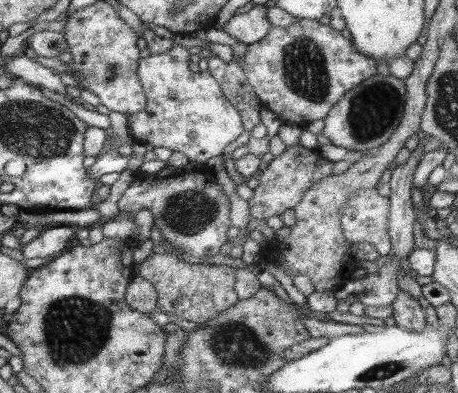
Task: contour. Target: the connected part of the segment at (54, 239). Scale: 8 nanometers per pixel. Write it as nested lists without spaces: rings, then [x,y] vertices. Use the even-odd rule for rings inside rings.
[[[57,225],[53,229],[45,229],[41,231],[39,237],[35,237],[31,243],[21,247],[21,253],[25,259],[43,259],[43,257],[51,257],[55,253],[61,253],[67,245],[67,241],[73,235],[73,227],[65,227],[65,225]]]

